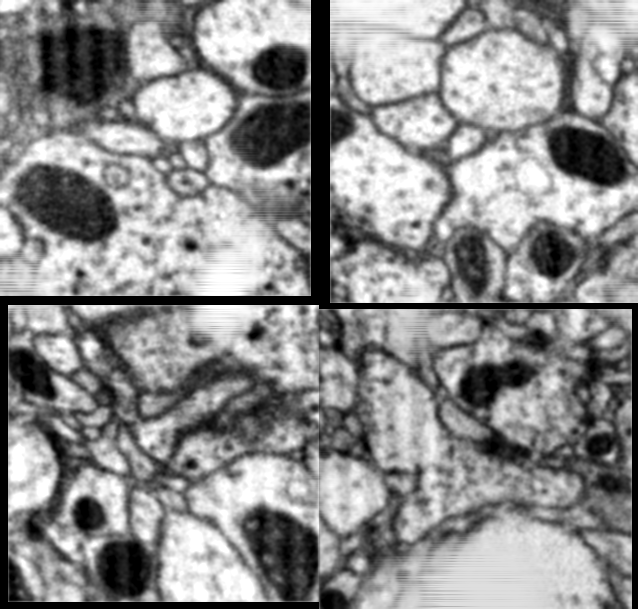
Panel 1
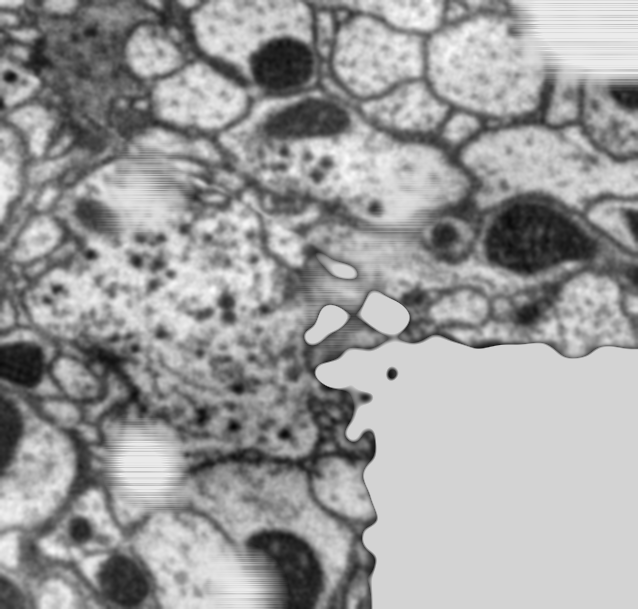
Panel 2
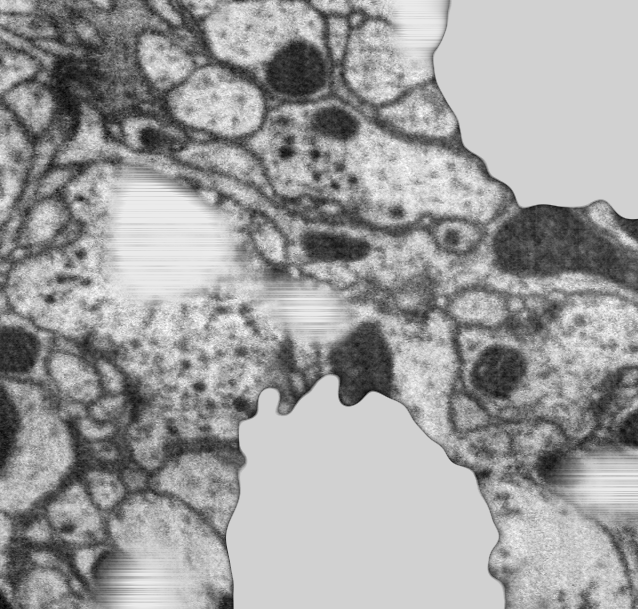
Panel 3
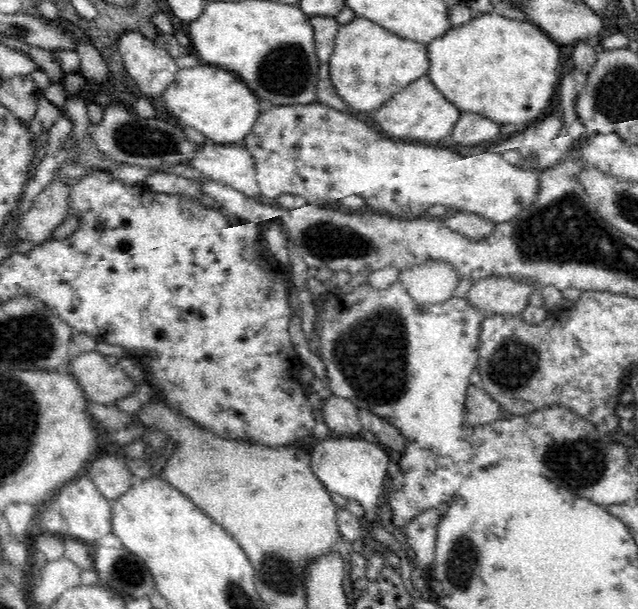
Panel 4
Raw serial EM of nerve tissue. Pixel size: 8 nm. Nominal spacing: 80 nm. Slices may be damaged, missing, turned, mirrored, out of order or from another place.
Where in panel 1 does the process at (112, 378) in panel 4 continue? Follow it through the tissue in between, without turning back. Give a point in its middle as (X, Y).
(61, 353)

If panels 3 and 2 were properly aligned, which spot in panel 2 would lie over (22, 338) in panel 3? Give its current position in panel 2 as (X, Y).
(32, 346)

